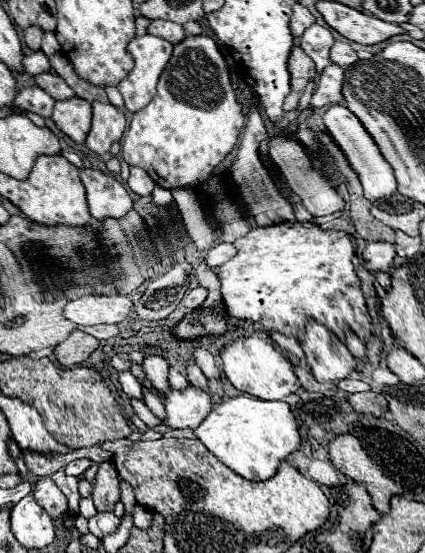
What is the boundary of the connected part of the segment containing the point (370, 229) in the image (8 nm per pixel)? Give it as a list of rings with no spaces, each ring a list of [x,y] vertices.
[[[351,181],[349,183],[351,187],[351,207],[349,207],[349,213],[351,213],[351,219],[353,219],[353,225],[359,233],[359,237],[363,237],[365,241],[387,241],[387,243],[393,243],[395,239],[395,231],[387,225],[383,225],[379,219],[375,219],[371,213],[369,213],[369,207],[371,203],[363,197],[363,189],[359,185],[359,181]]]

